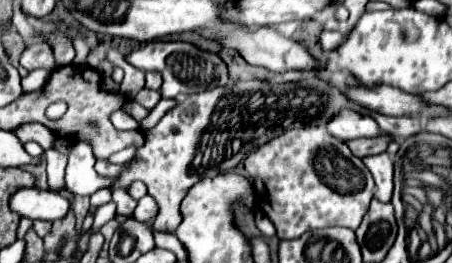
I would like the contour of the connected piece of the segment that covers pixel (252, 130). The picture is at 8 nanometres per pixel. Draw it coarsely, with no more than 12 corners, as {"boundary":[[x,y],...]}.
{"boundary":[[321,77],[189,95],[123,165],[143,181],[153,228],[175,233],[197,181],[233,169],[289,129],[353,103]]}

